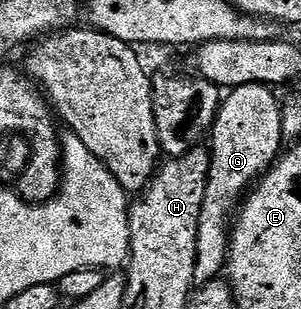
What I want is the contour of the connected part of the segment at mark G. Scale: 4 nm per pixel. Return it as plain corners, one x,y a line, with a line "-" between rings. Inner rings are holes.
248,84
232,89
221,101
221,109
217,112
217,120
213,123
211,139
207,144
210,151
209,177
207,178
207,190
203,198
203,210
199,214
197,261
195,262
195,274
193,275
194,281
198,285
218,279
226,271
229,262
231,225
235,219
235,213
253,185
277,163
282,155
282,101
273,92
276,91
267,84

